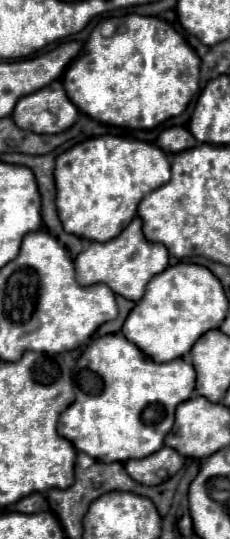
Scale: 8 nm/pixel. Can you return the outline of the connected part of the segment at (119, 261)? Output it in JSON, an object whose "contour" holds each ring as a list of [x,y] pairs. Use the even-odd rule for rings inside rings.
{"contour":[[[134,217],[132,223],[116,239],[106,243],[92,243],[86,251],[82,251],[76,257],[76,281],[84,287],[104,283],[114,293],[130,301],[140,301],[146,283],[156,273],[162,273],[166,267],[168,267],[168,251],[164,249],[164,245],[146,243],[142,235],[142,221],[140,217]]]}

